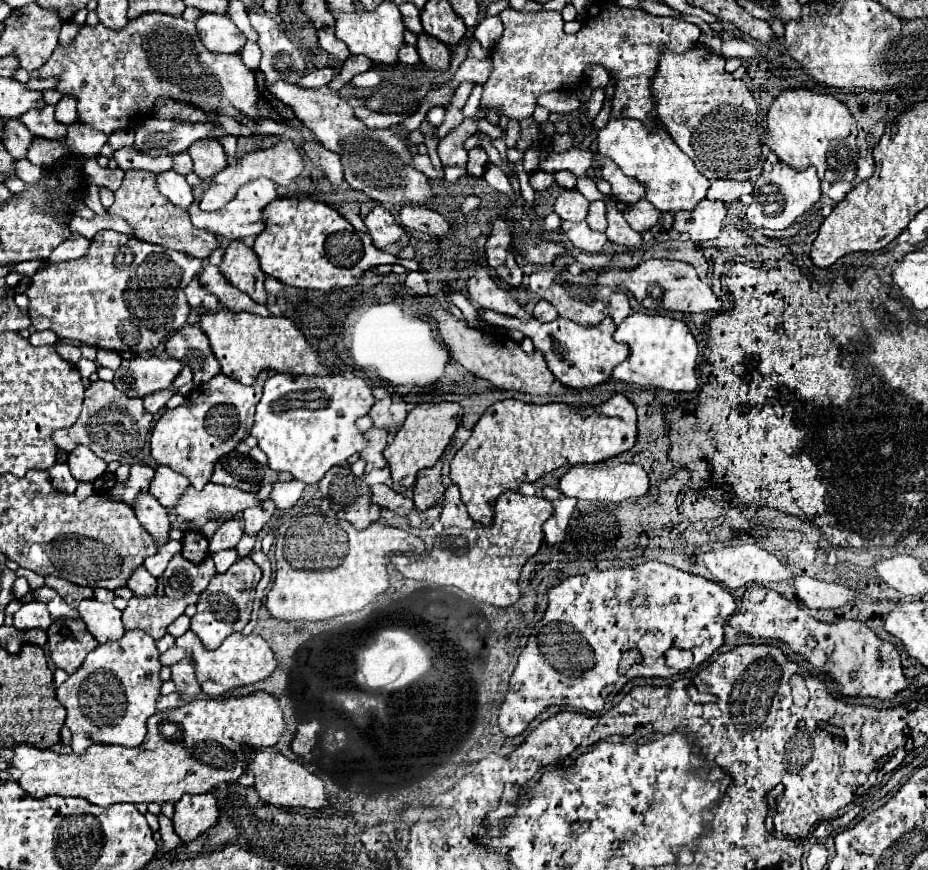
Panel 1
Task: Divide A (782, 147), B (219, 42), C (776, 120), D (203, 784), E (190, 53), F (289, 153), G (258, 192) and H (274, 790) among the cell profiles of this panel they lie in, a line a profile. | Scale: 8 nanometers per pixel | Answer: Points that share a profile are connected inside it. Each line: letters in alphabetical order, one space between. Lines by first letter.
A C
B
D
E
F
G
H

